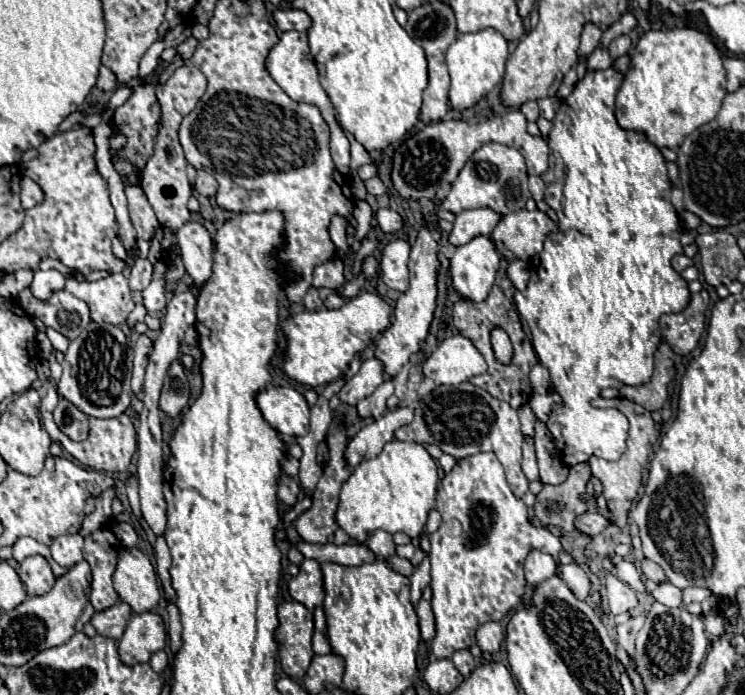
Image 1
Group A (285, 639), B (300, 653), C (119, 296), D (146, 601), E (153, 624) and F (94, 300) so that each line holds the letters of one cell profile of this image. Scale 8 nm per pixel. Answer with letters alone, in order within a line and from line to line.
A B
C F
D
E

